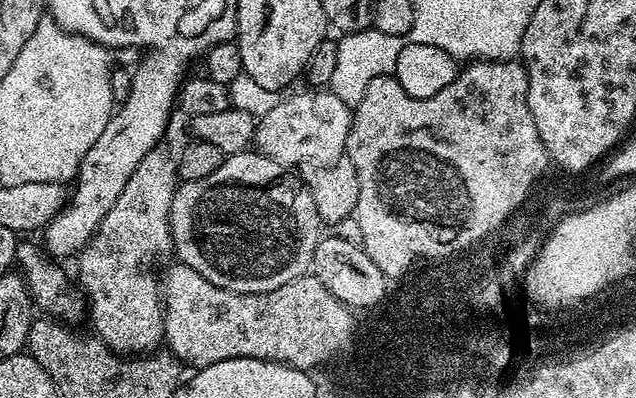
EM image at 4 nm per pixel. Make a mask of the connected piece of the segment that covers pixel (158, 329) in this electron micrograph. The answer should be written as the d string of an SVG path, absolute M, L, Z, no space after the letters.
M164 149L142 156L142 164L134 168L114 208L106 212L96 235L78 255L79 285L86 295L90 318L92 314L91 329L115 354L147 356L159 351L164 342L162 282L152 275L152 265L156 258L174 250L168 217L178 185L176 158Z

